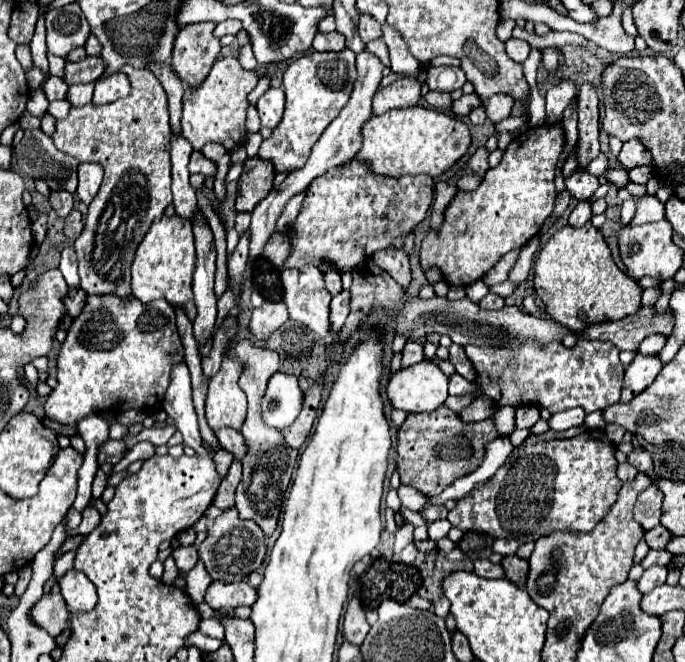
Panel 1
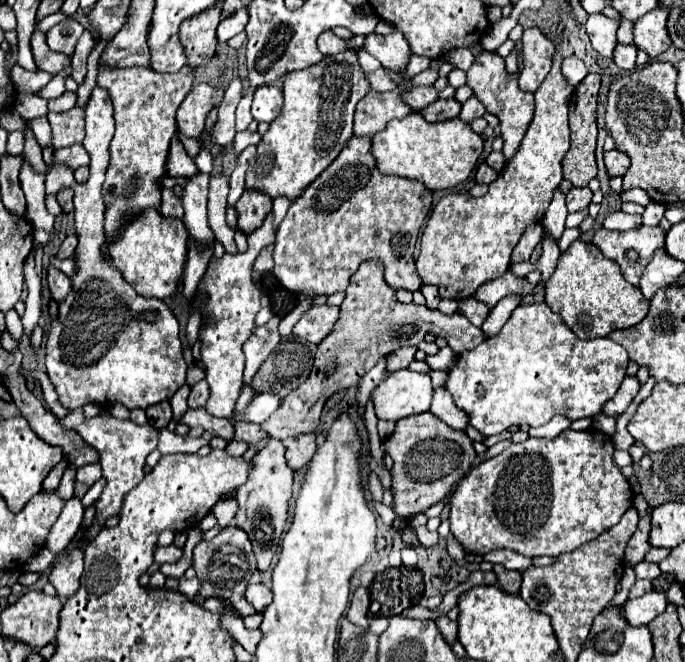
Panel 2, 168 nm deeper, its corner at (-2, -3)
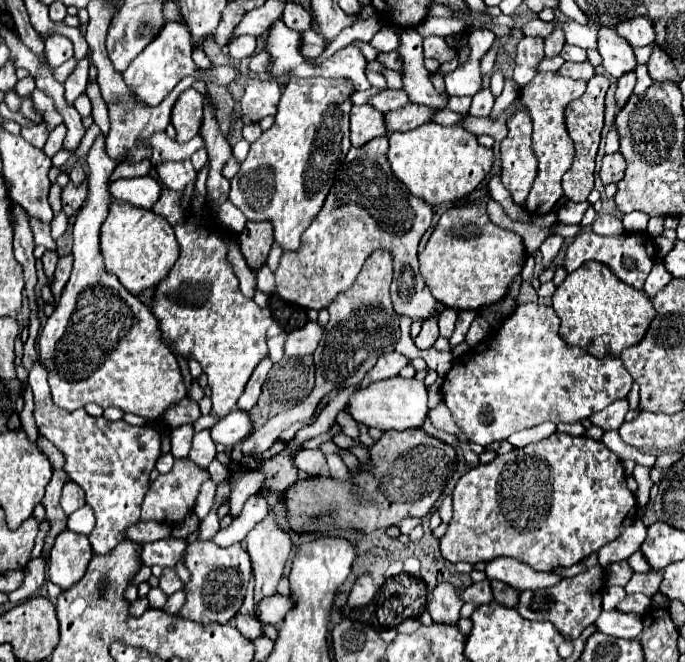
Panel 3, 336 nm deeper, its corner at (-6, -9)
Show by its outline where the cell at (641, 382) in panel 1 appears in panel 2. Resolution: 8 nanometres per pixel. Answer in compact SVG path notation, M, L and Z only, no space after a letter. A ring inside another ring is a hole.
M626 376L620 390L616 392L616 396L612 400L608 400L608 404L604 404L602 412L606 416L620 416L630 406L630 402L638 394L638 390L640 390L640 384L638 384L636 376Z

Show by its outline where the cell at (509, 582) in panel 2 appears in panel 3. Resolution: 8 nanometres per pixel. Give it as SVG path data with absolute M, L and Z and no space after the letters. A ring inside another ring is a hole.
M492 580L492 590L494 590L494 600L504 604L504 606L516 606L518 602L518 592L512 590L512 586L504 584L504 582L496 582Z

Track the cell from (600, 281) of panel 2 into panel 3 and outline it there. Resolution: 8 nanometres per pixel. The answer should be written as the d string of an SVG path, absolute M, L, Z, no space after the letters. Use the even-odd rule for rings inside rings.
M584 262L568 274L552 296L552 308L562 320L560 336L570 346L578 346L597 358L604 354L620 356L624 348L638 344L656 314L652 300L642 290L620 282L602 262Z

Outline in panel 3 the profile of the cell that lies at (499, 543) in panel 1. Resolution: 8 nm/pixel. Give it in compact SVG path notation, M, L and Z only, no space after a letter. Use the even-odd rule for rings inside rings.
M494 558L486 566L486 576L490 580L502 580L508 586L516 588L518 592L522 590L540 590L554 586L560 582L560 576L556 574L540 574L532 568L528 568L524 562L518 562L516 558Z

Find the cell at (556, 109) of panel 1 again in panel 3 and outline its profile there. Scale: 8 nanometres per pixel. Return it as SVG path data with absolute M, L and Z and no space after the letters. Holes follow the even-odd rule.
M564 62L558 72L572 80L590 80L594 76L594 66L590 62Z

